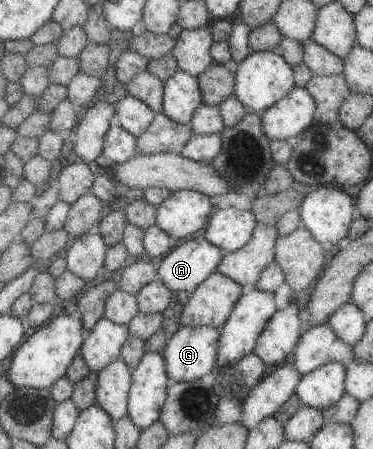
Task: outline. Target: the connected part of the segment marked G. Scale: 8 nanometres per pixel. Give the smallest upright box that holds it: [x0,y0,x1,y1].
[161,326,221,382]

